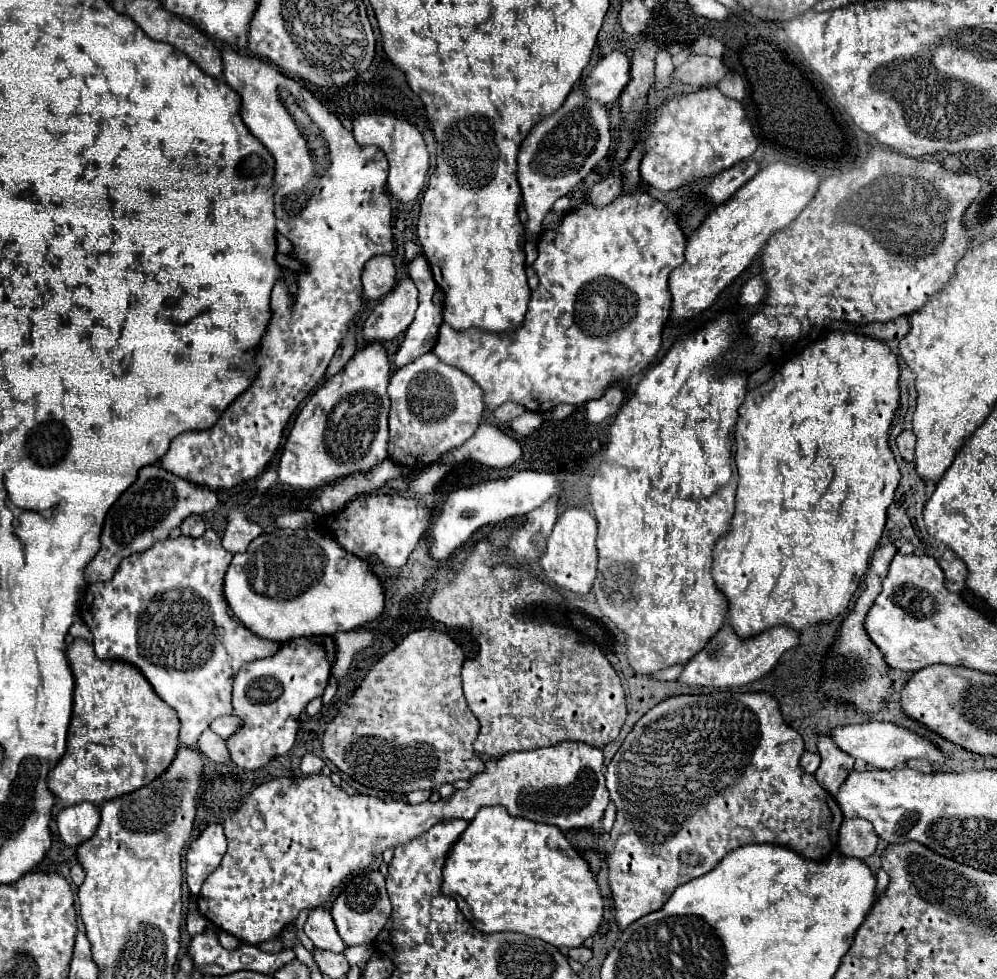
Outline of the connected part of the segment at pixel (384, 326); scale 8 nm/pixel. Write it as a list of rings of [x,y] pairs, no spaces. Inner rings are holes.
[[[403,277],[397,287],[371,307],[361,337],[369,343],[387,343],[399,337],[413,321],[417,309],[417,287],[409,277]]]

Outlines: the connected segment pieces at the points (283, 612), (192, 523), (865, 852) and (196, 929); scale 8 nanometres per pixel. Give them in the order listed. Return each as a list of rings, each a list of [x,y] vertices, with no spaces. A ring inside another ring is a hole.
[[[277,529],[273,533],[259,535],[245,553],[233,557],[229,571],[225,575],[225,599],[239,621],[253,631],[257,637],[271,641],[289,641],[295,637],[311,637],[311,635],[335,635],[337,631],[353,631],[363,627],[365,623],[377,619],[385,607],[385,589],[379,577],[373,573],[371,563],[359,559],[357,555],[345,551],[335,537],[325,535],[323,529]],[[293,533],[305,533],[305,543],[317,543],[321,555],[325,555],[325,567],[321,567],[321,579],[317,583],[309,583],[301,595],[289,595],[289,599],[277,599],[277,595],[265,595],[265,591],[257,591],[253,587],[253,579],[249,579],[249,567],[253,567],[253,559],[265,551],[265,547],[277,547],[281,539],[293,539]],[[333,587],[345,587],[341,591]],[[359,599],[359,603],[343,603]]]
[[[189,515],[183,523],[181,523],[181,535],[189,535],[189,537],[199,537],[205,533],[205,523],[201,519],[201,515]]]
[[[843,819],[837,847],[843,855],[867,859],[877,847],[877,833],[867,819]]]
[[[198,910],[189,911],[186,916],[186,928],[191,936],[202,933],[206,929],[207,919]]]

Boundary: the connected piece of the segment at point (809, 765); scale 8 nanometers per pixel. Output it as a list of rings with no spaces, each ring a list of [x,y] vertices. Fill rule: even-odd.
[[[805,751],[801,755],[801,767],[807,771],[807,773],[815,773],[815,769],[819,767],[819,755],[817,753],[811,753],[811,751]]]

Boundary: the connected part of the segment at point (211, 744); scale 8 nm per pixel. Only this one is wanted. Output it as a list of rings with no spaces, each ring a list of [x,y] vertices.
[[[205,729],[199,737],[199,749],[205,757],[217,761],[217,763],[223,763],[223,761],[229,761],[231,755],[229,755],[229,749],[227,749],[227,741],[221,739],[219,735],[215,735],[211,729]]]

